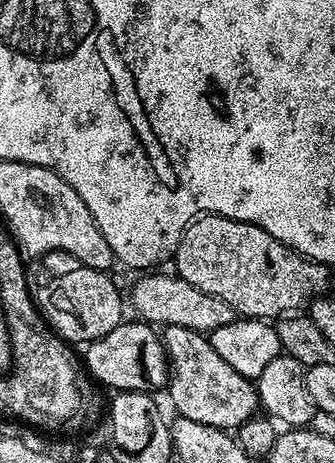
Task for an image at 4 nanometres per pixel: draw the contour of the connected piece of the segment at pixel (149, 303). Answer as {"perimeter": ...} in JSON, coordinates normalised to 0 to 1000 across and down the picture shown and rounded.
{"perimeter":[[[463,583],[448,592],[427,592],[385,631],[385,657],[418,674],[424,689],[454,704],[552,704],[579,717],[627,721],[648,713],[648,704],[672,704],[707,689],[707,676],[660,644],[636,644],[588,618],[564,618],[528,592],[496,596],[487,583]]]}

